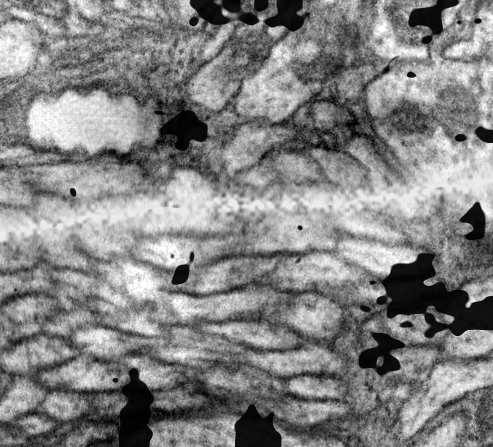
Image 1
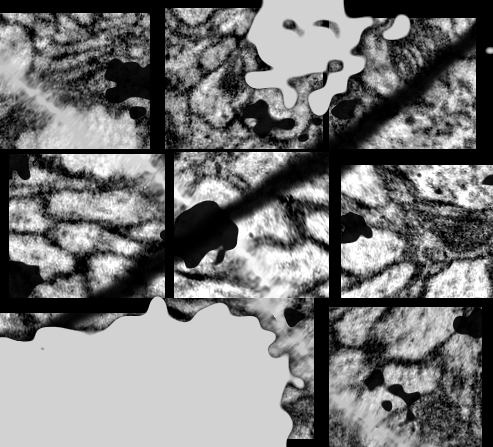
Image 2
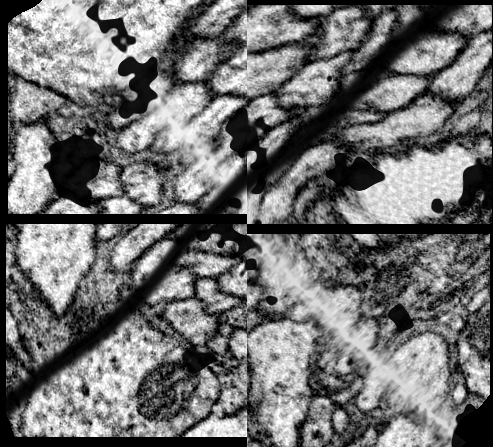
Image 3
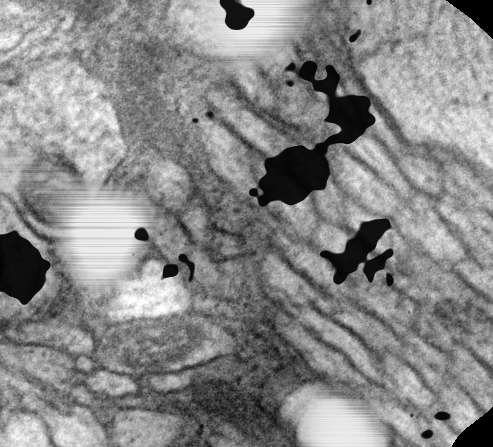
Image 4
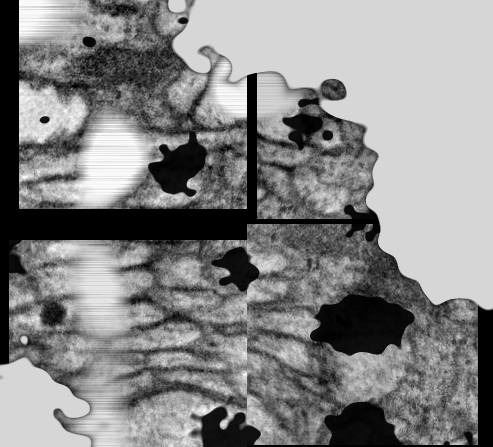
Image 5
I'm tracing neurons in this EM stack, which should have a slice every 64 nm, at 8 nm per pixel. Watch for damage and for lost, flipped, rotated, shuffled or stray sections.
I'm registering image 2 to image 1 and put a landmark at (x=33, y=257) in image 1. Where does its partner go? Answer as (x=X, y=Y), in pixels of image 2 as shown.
(x=39, y=318)

